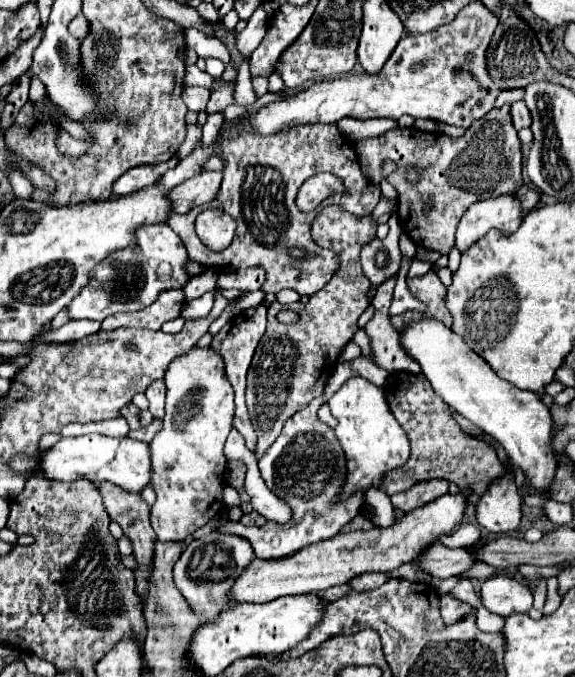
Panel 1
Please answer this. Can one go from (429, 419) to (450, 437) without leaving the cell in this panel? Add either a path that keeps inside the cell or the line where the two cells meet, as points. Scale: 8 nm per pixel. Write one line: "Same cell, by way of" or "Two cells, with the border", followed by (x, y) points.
Same cell, by way of (443, 424)

